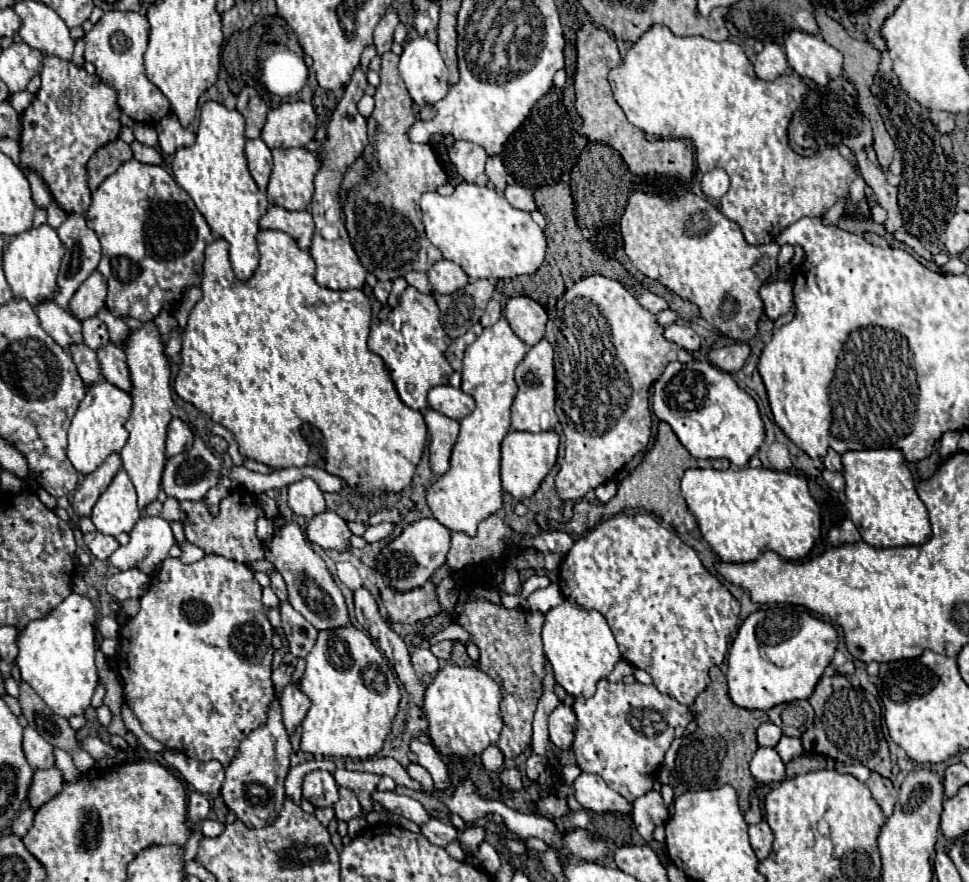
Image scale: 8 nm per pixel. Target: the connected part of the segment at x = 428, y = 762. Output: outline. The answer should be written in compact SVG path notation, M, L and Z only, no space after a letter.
M417 736L411 738L409 748L411 748L411 752L417 754L417 762L419 762L423 768L429 770L429 774L431 774L433 780L435 780L435 786L437 786L439 790L445 790L445 788L449 786L447 766L443 764L443 760L441 760L441 756L437 754L437 750L435 750L435 748L429 748L429 746L425 746L425 744L421 744Z

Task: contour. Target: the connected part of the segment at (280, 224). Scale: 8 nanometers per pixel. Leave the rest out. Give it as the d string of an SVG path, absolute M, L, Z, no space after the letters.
M271 206L259 222L261 230L281 230L289 234L301 250L309 250L313 236L313 218L307 210L289 212L279 206Z

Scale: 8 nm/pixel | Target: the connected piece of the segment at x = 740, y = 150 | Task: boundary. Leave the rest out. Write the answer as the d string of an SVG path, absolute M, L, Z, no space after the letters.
M651 26L631 48L619 66L609 70L609 84L615 102L627 120L645 134L657 138L685 138L695 144L695 160L701 172L723 168L731 178L729 192L721 198L721 212L739 224L745 240L753 246L775 242L779 232L803 216L821 216L841 196L849 194L849 184L857 172L835 146L825 146L811 156L793 152L787 128L797 110L801 110L807 86L799 76L779 76L773 82L759 80L743 48L735 42L713 42L703 36L679 38L667 26Z

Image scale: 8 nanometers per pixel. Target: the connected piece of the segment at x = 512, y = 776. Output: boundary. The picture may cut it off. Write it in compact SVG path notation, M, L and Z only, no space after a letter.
M507 768L501 772L501 782L503 786L511 788L511 790L519 790L521 788L521 772L517 768Z

